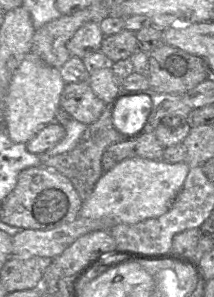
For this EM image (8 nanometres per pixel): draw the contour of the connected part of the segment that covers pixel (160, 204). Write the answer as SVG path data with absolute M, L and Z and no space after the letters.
M140 157L127 158L97 181L90 197L83 201L79 217L113 218L118 224L135 224L163 215L181 190L190 166L186 162L168 163Z

